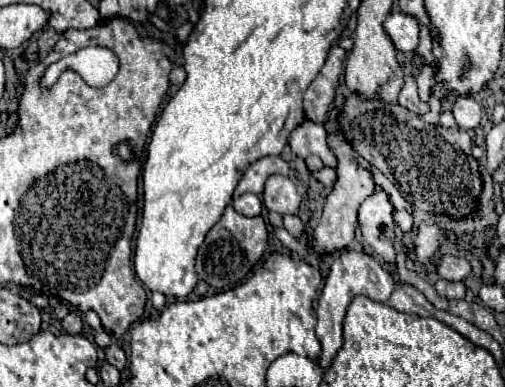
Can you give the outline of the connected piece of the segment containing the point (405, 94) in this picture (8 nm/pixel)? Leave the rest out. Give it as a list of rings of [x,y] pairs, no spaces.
[[[401,65],[403,67],[403,73],[405,73],[405,85],[399,93],[399,105],[401,107],[407,107],[409,111],[417,113],[417,115],[423,115],[429,111],[429,105],[423,103],[417,95],[417,85],[415,85],[415,79],[413,79],[413,69],[409,65]]]

